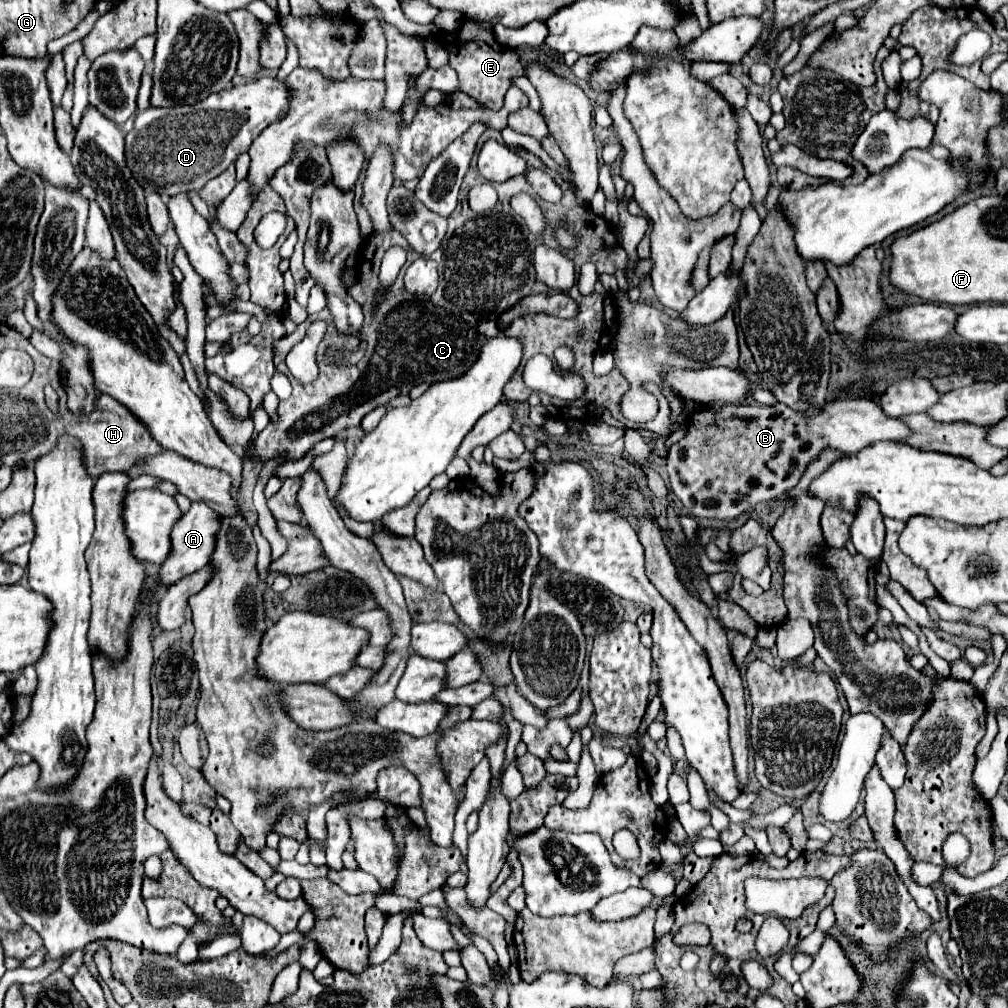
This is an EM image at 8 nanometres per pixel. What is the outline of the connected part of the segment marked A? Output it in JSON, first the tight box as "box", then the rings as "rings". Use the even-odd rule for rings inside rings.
{"box":[159,502,223,584],"rings":[[[191,502],[191,510],[181,516],[181,520],[175,524],[171,532],[173,552],[161,566],[161,572],[159,572],[161,584],[175,584],[183,576],[201,570],[211,560],[211,554],[215,552],[215,534],[219,532],[221,520],[223,518],[215,514],[215,510],[211,510],[211,506],[207,506],[205,502]]]}

